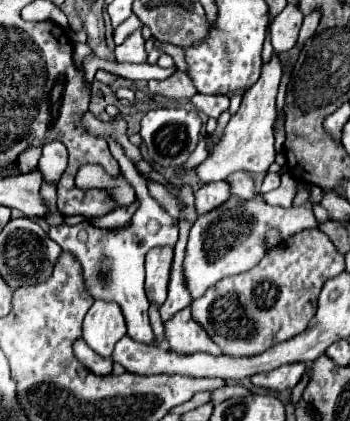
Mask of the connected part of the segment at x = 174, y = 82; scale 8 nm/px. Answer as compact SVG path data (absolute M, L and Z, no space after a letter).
M175 72L171 78L167 78L163 82L149 80L147 88L149 88L151 94L161 94L165 98L175 98L175 100L193 98L197 94L197 88L195 88L193 80L183 72Z

